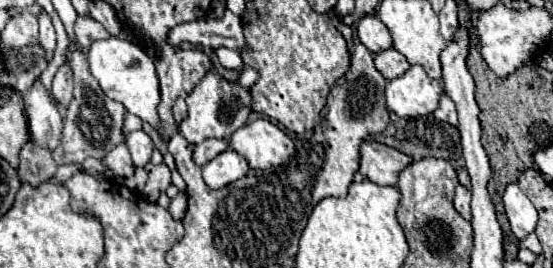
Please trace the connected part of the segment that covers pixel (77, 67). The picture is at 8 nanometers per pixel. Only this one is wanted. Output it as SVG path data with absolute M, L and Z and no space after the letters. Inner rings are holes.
M74 45L68 47L70 51L70 67L74 71L74 103L68 105L68 113L64 119L64 135L62 135L62 143L58 145L58 149L54 151L54 161L58 165L64 163L82 163L86 157L98 157L104 159L108 151L112 151L116 145L124 143L124 133L122 133L122 125L124 125L124 115L126 115L126 107L118 101L112 101L110 97L106 97L98 85L98 81L92 77L92 73L88 71L88 57L86 51L78 51Z

